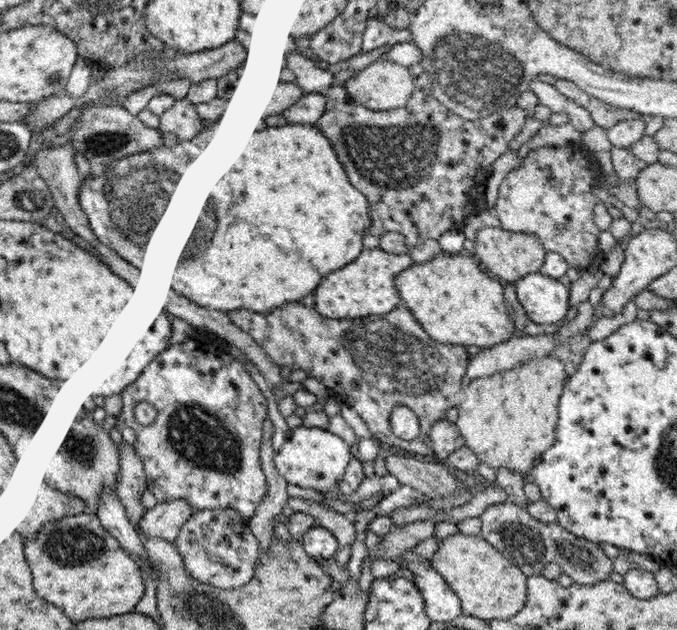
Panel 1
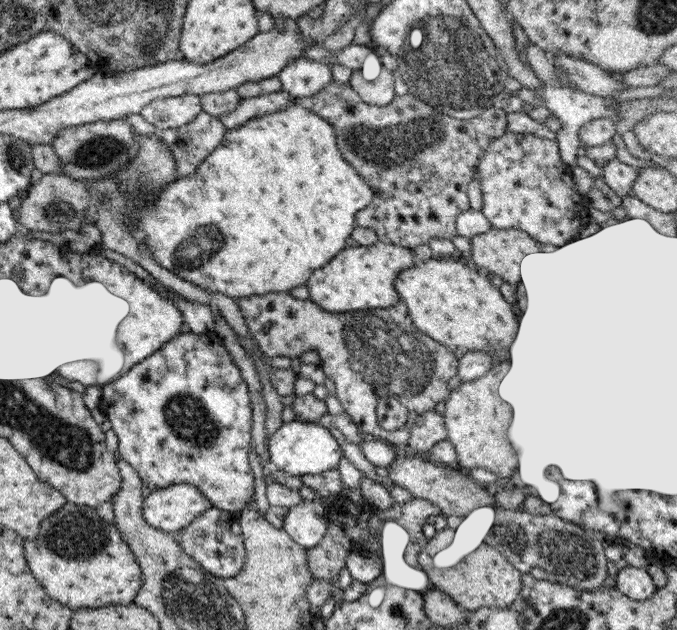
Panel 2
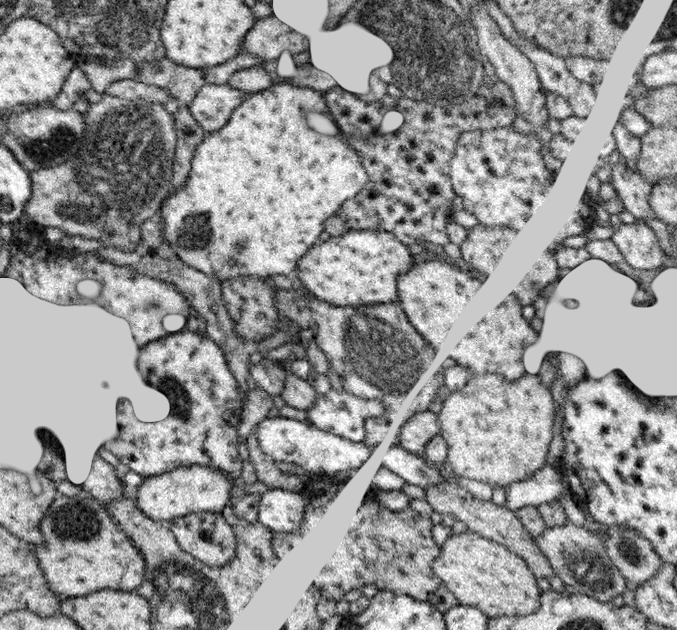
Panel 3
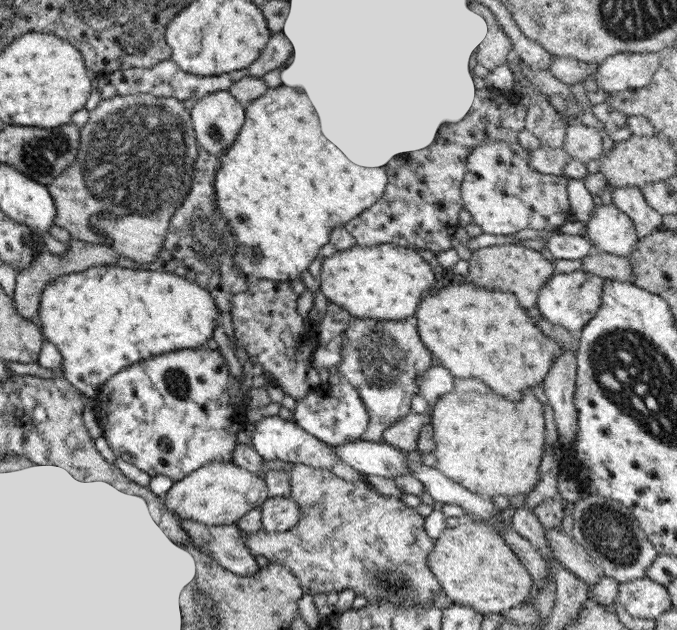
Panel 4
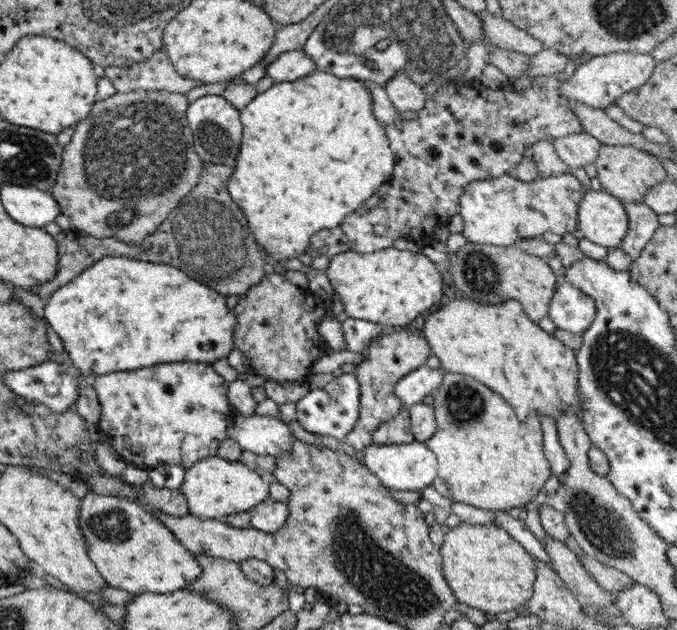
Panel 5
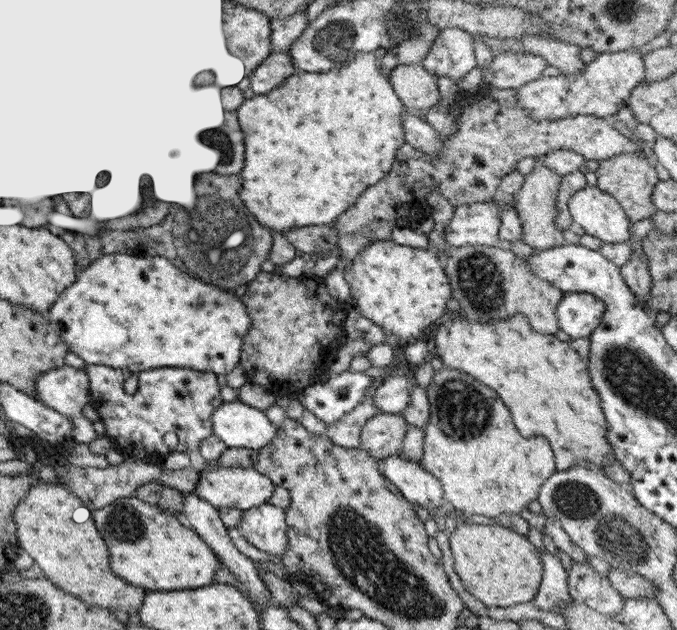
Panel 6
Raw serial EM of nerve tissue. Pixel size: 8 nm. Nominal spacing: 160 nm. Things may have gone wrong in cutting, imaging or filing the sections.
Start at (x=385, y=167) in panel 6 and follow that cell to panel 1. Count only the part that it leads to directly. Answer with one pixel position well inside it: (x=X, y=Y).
(x=255, y=227)

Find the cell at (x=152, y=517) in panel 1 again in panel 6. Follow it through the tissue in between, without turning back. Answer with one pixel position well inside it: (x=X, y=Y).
(x=221, y=487)

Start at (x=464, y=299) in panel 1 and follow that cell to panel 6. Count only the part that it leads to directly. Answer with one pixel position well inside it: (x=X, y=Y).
(x=546, y=384)

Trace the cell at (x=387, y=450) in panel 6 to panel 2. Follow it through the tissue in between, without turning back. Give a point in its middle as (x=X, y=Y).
(x=428, y=429)

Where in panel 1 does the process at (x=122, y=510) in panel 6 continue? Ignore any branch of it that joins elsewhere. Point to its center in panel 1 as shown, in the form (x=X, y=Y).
(x=74, y=563)

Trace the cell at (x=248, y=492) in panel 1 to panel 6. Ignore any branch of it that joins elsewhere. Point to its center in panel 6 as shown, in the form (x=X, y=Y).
(x=180, y=401)

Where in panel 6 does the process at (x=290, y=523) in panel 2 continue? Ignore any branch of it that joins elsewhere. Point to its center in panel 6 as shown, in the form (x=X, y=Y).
(x=265, y=527)

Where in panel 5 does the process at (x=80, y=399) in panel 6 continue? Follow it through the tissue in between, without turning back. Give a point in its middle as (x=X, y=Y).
(x=52, y=384)

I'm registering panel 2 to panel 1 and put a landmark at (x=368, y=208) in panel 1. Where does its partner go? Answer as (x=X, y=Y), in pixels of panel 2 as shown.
(x=356, y=201)

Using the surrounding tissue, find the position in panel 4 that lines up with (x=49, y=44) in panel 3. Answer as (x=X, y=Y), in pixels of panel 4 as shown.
(x=70, y=57)

